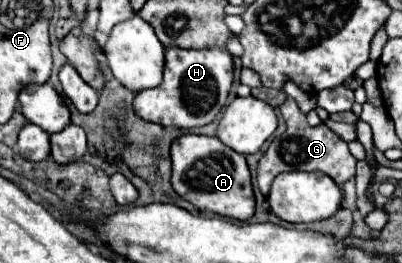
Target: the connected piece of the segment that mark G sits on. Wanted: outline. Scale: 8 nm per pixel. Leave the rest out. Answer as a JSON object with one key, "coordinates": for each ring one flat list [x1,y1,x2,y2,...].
{"coordinates":[[288,97,280,109,282,109,282,117,286,119,292,135,290,135,290,131,286,131,280,139,274,139,270,143,268,151,262,155,260,165,258,165,258,187,260,187,262,195,268,195,274,177,284,171,322,171,322,173,330,175,338,185,346,183,348,179,352,179,356,175,356,159,348,151,348,143,344,139,340,139,336,133,332,133,324,123,310,127,306,121,306,115,298,109,298,105,292,97]]}

